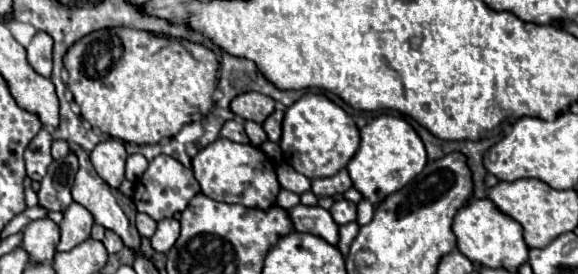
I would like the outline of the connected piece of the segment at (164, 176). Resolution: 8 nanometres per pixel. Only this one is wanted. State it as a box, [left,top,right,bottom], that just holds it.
[134,155,200,221]

